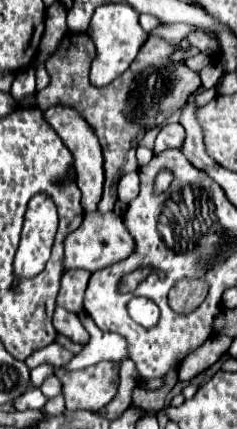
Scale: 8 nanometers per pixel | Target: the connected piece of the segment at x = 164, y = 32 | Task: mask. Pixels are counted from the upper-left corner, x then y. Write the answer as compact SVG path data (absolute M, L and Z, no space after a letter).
M171 23L171 25L161 25L157 27L151 35L157 35L157 37L163 37L165 41L171 41L173 45L177 45L183 37L187 37L189 31L193 31L197 27L189 27L189 25L177 25L177 23Z

